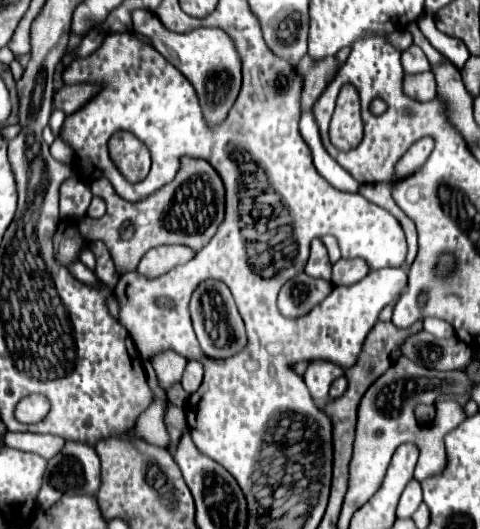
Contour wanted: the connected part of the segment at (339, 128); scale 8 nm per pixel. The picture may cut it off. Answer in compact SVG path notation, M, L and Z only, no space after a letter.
M344 84L329 126L332 144L338 150L353 149L363 138L364 124L360 118L360 98L354 86Z

